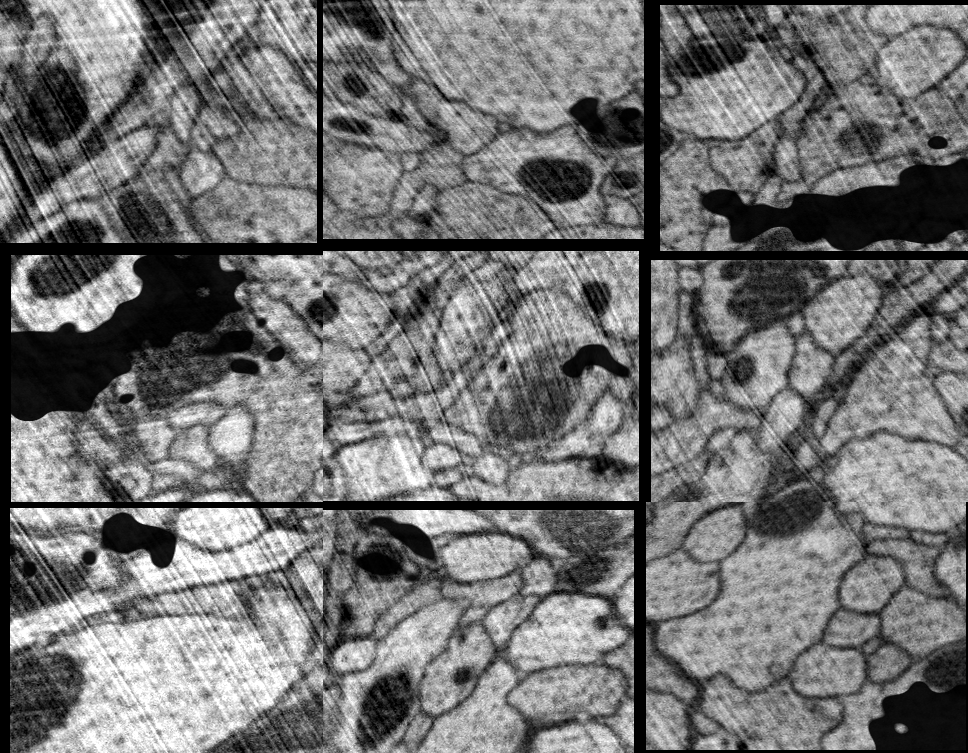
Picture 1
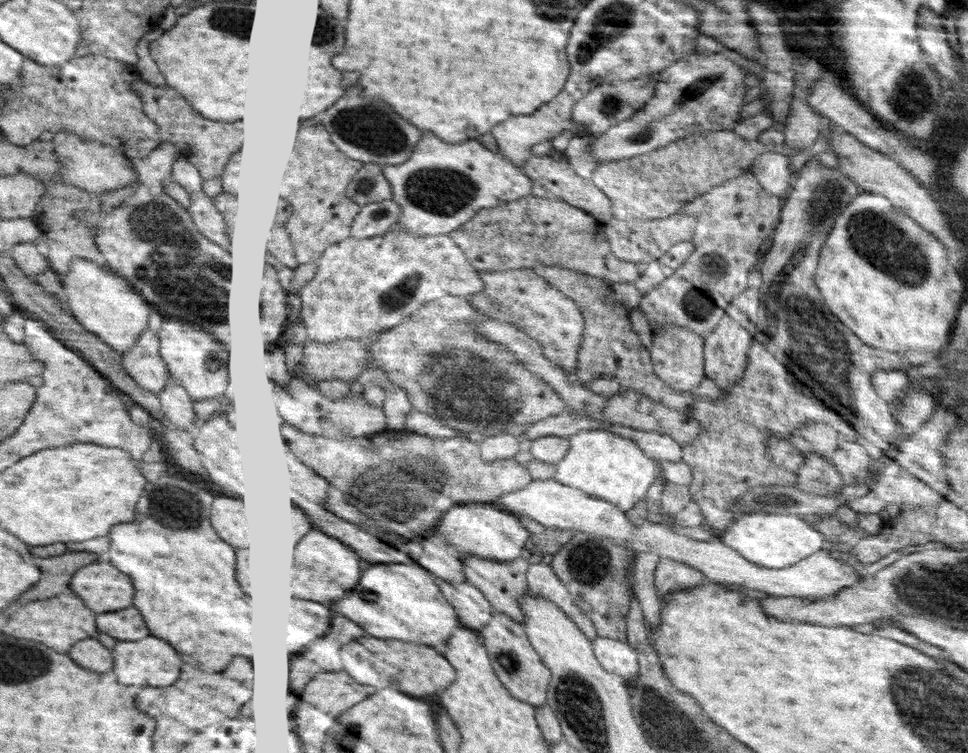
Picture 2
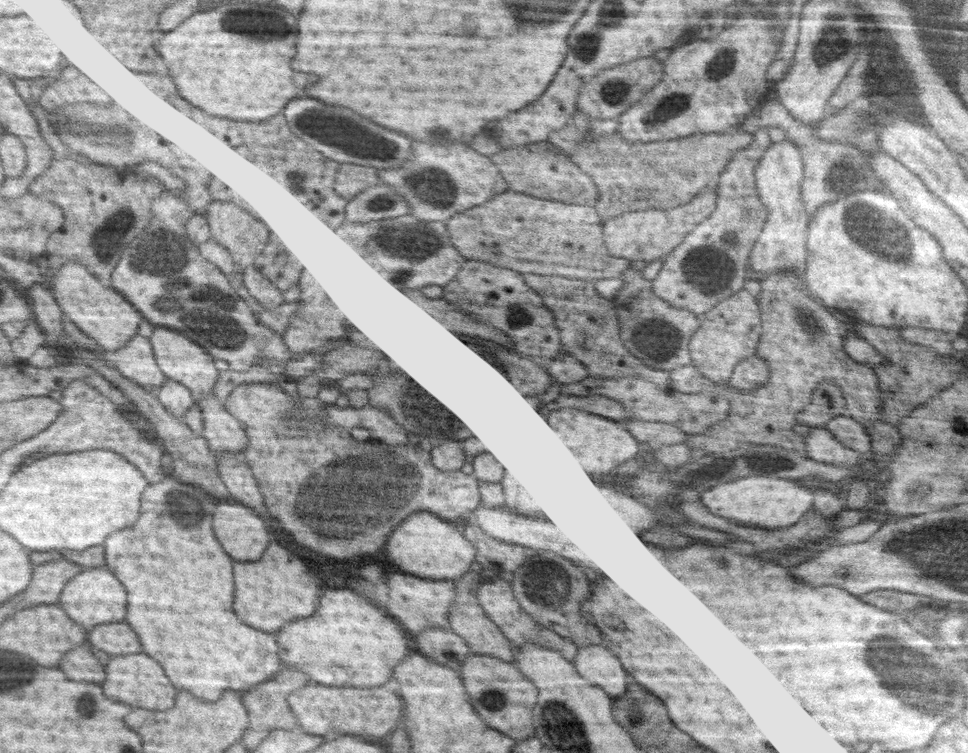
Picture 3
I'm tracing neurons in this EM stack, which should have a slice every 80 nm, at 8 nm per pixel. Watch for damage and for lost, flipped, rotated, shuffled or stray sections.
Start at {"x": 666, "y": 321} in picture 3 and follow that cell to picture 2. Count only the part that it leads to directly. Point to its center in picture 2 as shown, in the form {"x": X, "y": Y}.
{"x": 675, "y": 356}

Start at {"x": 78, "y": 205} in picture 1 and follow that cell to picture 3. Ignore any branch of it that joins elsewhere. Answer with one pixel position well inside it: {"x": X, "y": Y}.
{"x": 864, "y": 260}

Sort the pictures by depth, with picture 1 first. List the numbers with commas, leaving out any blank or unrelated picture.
1, 2, 3

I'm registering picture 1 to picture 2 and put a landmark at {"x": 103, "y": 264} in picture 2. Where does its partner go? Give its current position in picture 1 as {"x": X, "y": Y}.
{"x": 847, "y": 266}

